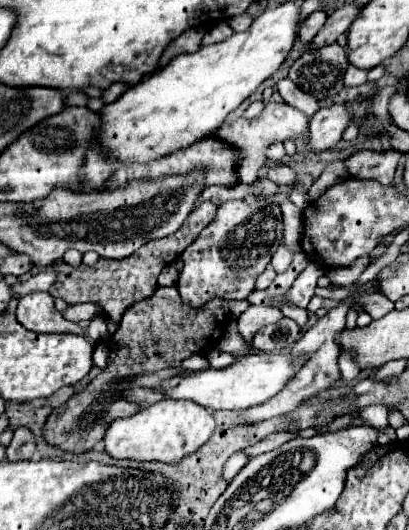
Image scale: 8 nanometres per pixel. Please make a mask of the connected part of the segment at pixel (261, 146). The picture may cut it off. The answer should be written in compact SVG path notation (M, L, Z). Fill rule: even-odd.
M269 101L265 105L265 109L261 111L261 115L255 119L235 119L233 123L223 123L219 129L217 129L217 137L227 141L229 145L235 145L235 147L241 147L245 151L245 159L241 161L239 165L239 179L241 183L253 183L259 175L261 175L261 169L265 167L265 151L269 149L271 143L275 141L287 141L287 139L297 139L297 137L303 137L307 139L307 133L309 133L309 121L311 117L301 113L299 109L287 105L287 103L275 103L275 101Z

